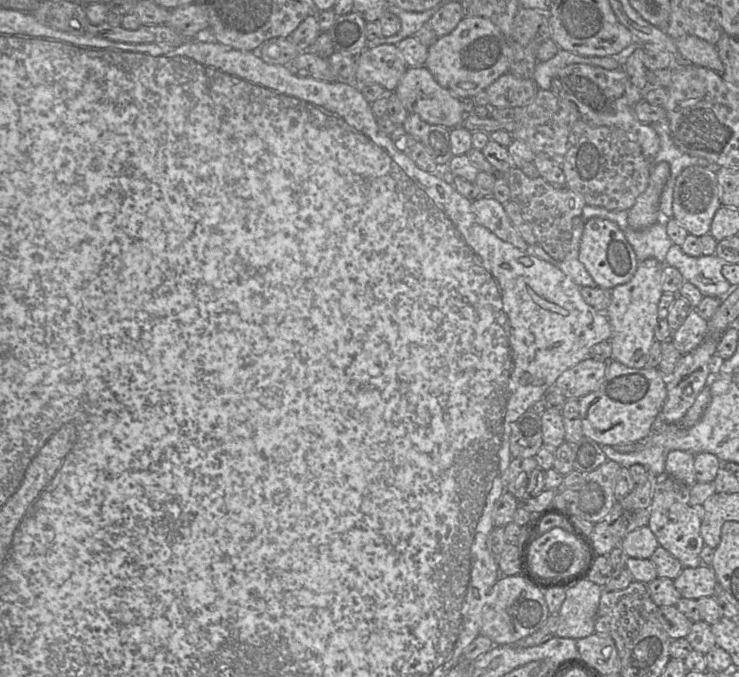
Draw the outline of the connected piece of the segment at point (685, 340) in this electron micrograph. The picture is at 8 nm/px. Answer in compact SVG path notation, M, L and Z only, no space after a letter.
M692 308L683 324L672 333L672 342L682 355L686 355L704 341L707 330L707 321Z

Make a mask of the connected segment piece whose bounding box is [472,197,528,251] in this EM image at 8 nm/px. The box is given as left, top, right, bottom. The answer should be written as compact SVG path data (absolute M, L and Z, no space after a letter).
M479 197L472 201L472 211L477 221L502 241L526 251L528 244L516 230L501 204L493 197Z

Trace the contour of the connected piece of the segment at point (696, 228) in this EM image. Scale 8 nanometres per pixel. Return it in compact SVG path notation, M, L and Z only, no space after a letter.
M700 165L684 168L677 176L673 191L673 216L689 234L700 237L709 233L712 219L717 209L722 206L719 197L719 185L715 169Z

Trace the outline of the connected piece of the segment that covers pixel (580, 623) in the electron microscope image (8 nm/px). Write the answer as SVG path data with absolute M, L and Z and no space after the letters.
M588 578L566 588L566 598L558 612L557 637L578 640L595 632L602 590Z

